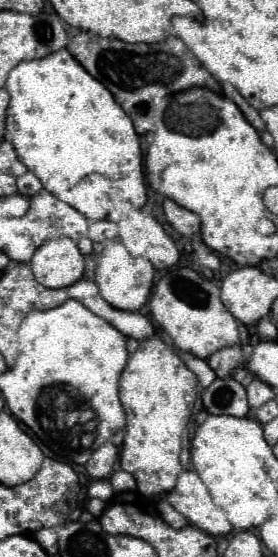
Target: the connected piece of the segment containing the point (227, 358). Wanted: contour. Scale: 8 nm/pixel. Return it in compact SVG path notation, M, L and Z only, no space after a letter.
M240 345L218 349L216 353L212 353L208 357L208 365L214 369L214 373L220 379L222 377L232 377L232 371L240 365L240 361L242 361L242 347Z

